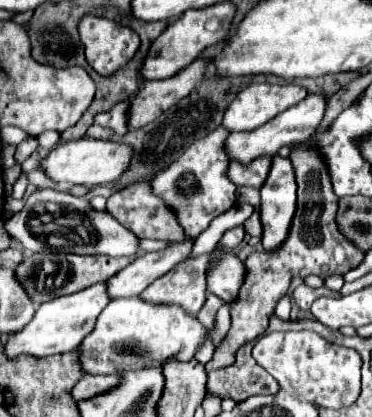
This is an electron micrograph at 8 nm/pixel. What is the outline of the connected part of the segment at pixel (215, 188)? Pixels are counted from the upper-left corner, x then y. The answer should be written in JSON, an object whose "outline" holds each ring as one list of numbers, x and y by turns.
{"outline":[[216,127,208,137,194,141,166,171,154,177,152,193,156,193,180,221,188,237,198,237,214,217,228,211,236,203,236,185,228,179,226,171,232,157,226,151,226,139,230,131]]}

